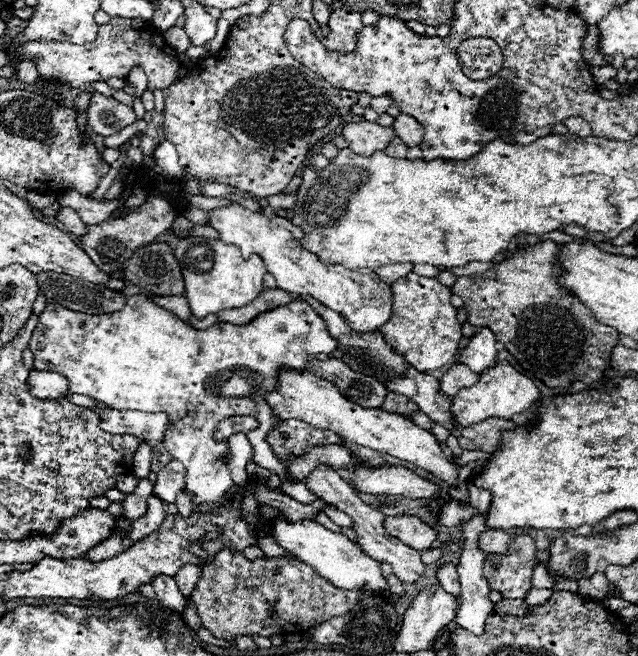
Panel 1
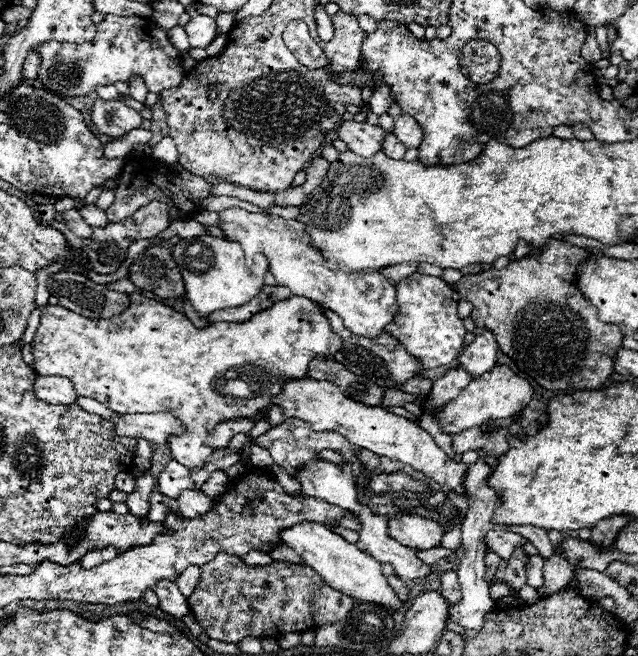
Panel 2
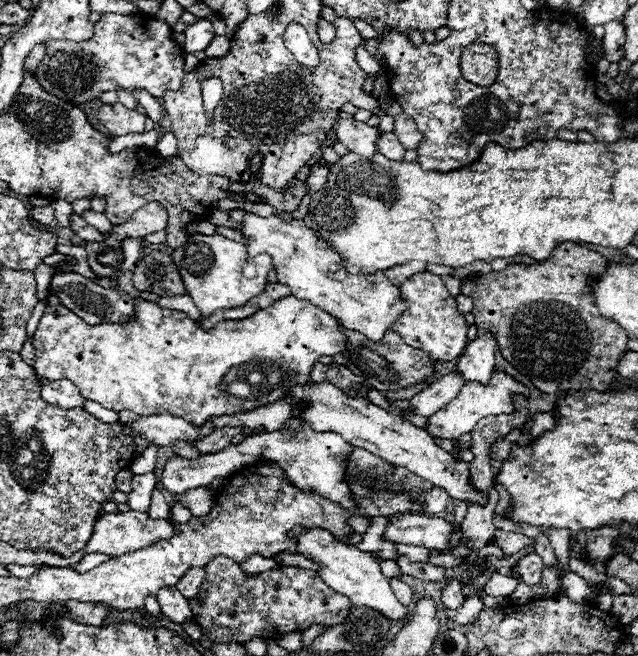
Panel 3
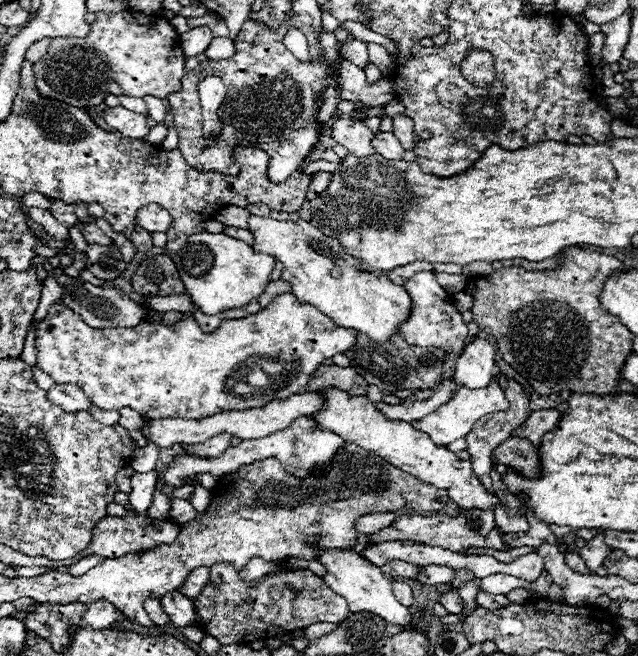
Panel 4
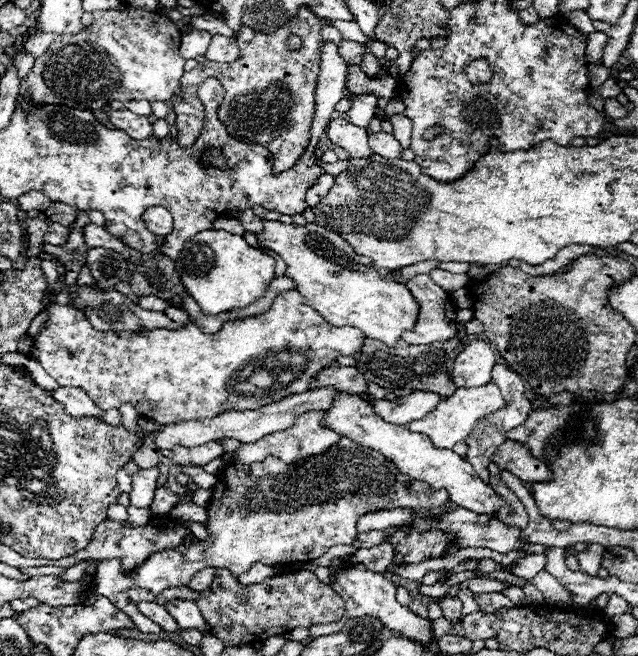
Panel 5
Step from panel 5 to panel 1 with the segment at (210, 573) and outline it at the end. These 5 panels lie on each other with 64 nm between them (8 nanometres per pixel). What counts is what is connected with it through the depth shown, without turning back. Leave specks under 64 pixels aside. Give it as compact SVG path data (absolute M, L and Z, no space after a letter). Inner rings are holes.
M190 564L190 566L182 566L182 570L178 572L178 576L176 576L174 580L176 580L180 592L182 592L184 596L190 596L192 590L196 588L198 578L200 578L200 566Z

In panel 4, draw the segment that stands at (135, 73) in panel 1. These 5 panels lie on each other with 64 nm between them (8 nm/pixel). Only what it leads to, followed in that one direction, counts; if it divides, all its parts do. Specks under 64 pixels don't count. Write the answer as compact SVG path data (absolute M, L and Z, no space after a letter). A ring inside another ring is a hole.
M146 96L146 98L144 98L144 102L146 102L146 106L148 106L148 116L150 116L150 118L154 118L156 122L162 122L162 120L164 120L164 116L166 116L166 112L168 112L168 108L166 108L164 100L156 100L156 98Z

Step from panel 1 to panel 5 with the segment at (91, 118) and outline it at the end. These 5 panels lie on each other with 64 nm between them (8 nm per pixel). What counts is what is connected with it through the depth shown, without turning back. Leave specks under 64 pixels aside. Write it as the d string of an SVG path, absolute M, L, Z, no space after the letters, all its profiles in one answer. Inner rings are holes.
M112 110L110 112L110 122L124 130L130 138L134 140L144 140L148 136L152 136L152 122L148 120L148 116L138 116L130 110Z

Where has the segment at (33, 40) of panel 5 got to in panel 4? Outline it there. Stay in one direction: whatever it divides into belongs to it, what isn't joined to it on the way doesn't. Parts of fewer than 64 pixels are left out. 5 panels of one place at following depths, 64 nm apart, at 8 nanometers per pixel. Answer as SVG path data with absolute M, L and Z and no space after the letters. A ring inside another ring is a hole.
M42 38L42 40L38 40L38 42L34 42L30 48L28 48L28 52L26 52L26 58L30 60L30 62L38 62L44 54L46 54L46 50L48 50L48 44L50 44L50 38Z

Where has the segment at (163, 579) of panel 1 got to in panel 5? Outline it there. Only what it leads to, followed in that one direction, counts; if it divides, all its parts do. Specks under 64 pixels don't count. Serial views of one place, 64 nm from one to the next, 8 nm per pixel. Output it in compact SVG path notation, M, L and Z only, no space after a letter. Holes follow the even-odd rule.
M188 600L170 602L170 604L166 604L166 610L174 616L174 620L178 622L180 628L184 628L184 630L198 630L202 634L210 634L210 626L202 618L196 602L188 602Z

